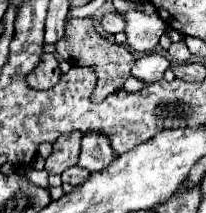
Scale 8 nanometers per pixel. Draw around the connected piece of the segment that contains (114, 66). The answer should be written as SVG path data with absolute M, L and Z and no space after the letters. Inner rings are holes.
M72 19L66 21L66 33L62 39L56 41L56 53L58 57L66 59L70 65L86 65L92 67L98 75L98 83L92 94L94 103L102 102L110 93L122 89L124 81L130 77L132 63L136 61L128 47L116 45L108 41L106 37L100 37L92 25L92 19Z

